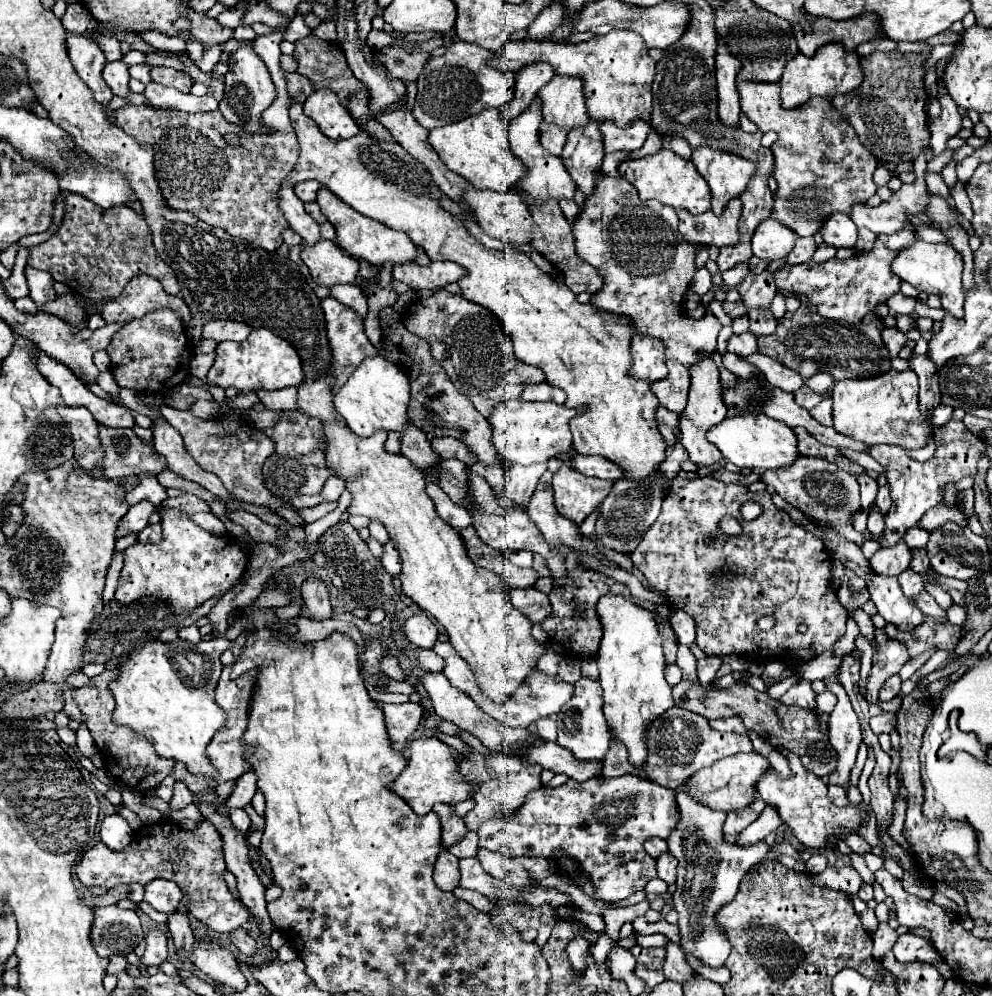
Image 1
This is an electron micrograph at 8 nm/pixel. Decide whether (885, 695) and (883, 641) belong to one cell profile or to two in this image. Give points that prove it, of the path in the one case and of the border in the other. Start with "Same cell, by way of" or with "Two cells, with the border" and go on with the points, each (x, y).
Two cells, with the border (879, 701), (878, 695), (881, 686), (891, 676), (898, 674)

